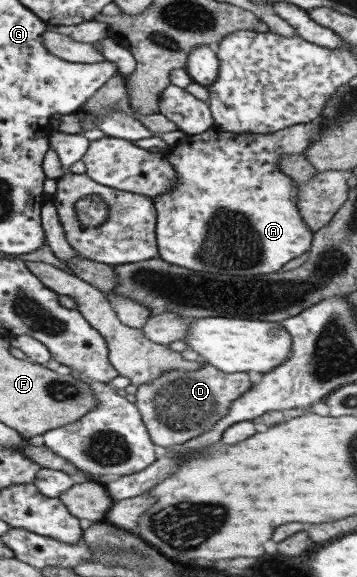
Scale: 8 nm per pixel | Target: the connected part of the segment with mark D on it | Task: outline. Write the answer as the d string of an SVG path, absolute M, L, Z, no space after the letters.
M202 362L195 371L165 371L157 379L136 386L135 407L145 425L151 444L160 452L182 445L227 415L233 400L251 387L247 372L223 373Z

